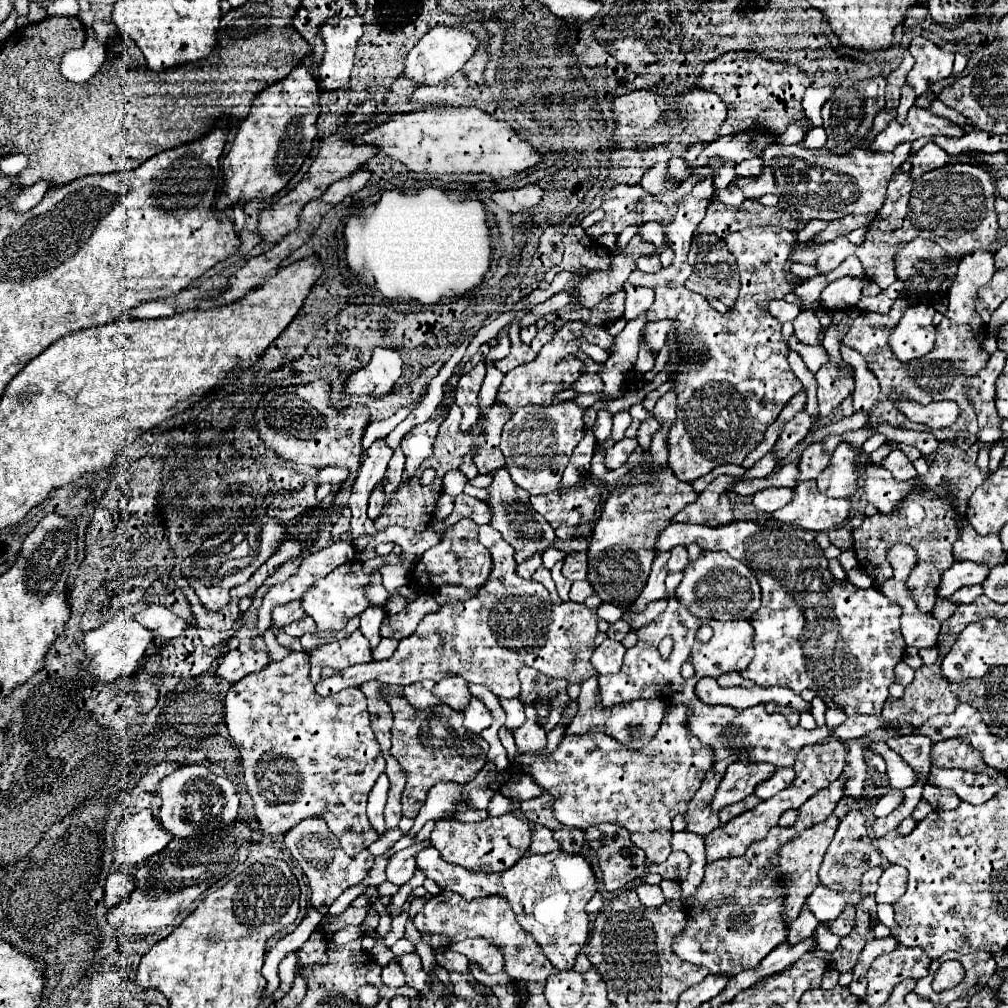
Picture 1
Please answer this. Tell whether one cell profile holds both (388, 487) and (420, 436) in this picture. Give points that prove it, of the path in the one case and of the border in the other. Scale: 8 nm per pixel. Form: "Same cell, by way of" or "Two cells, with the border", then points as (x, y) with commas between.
Two cells, with the border (400, 447), (403, 450), (403, 453), (406, 457), (406, 467), (404, 470), (405, 477)

